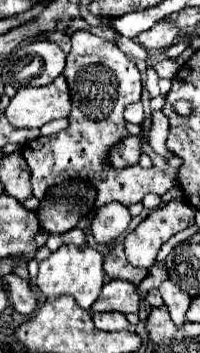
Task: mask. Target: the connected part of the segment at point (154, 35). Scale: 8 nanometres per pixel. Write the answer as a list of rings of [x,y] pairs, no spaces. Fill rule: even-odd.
[[[162,20],[158,24],[154,24],[150,30],[140,32],[136,38],[138,42],[146,48],[146,50],[156,50],[156,48],[168,48],[174,44],[174,40],[178,38],[178,28],[172,26],[170,22]]]

